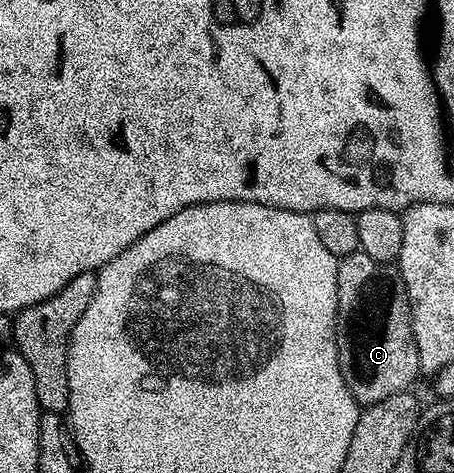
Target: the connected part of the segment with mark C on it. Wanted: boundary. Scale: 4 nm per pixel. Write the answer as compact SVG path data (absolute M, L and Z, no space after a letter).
M350 253L348 257L340 257L339 266L337 267L337 311L339 313L335 317L335 342L339 352L341 375L360 406L366 407L373 403L381 403L381 399L389 399L389 395L408 392L412 388L411 384L414 383L415 376L420 376L421 370L419 368L419 356L417 355L417 343L415 342L413 327L411 326L409 295L405 291L405 283L398 272L391 265L383 265L377 259L369 259L369 255L364 253Z

